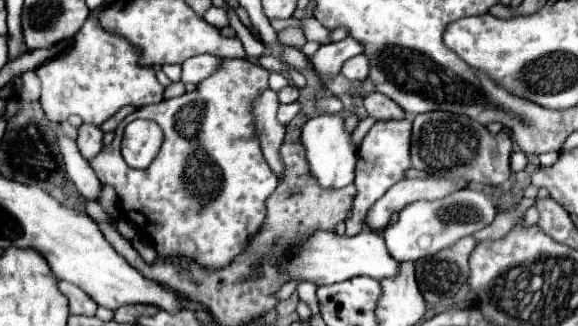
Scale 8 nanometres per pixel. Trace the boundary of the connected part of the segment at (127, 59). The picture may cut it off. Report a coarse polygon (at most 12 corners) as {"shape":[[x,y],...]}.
{"shape":[[87,18],[37,68],[47,118],[99,126],[161,102],[137,48]]}

